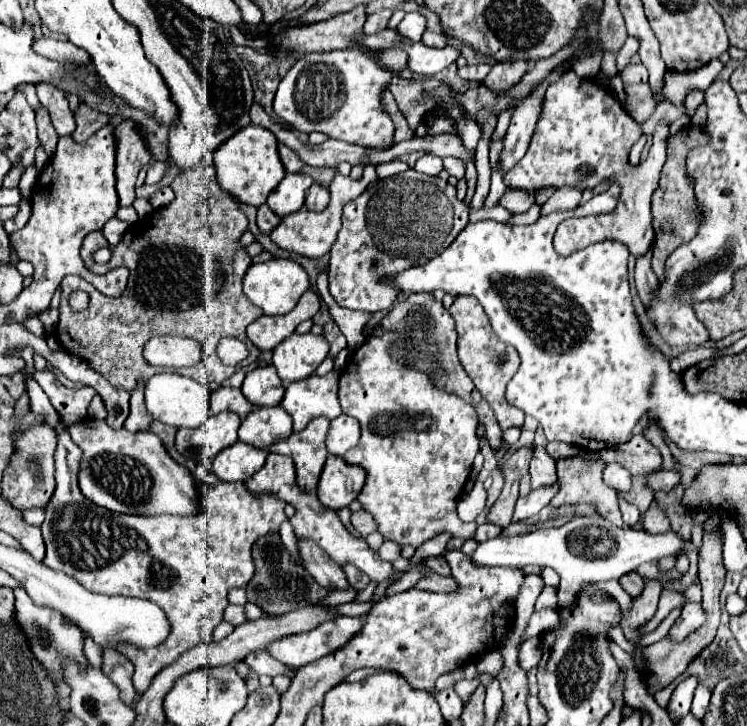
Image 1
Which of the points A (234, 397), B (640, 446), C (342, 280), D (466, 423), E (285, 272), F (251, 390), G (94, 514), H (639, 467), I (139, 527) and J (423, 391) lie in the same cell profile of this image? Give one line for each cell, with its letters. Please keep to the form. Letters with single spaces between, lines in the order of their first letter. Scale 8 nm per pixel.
A
B H
C
D J
E
F
G I

